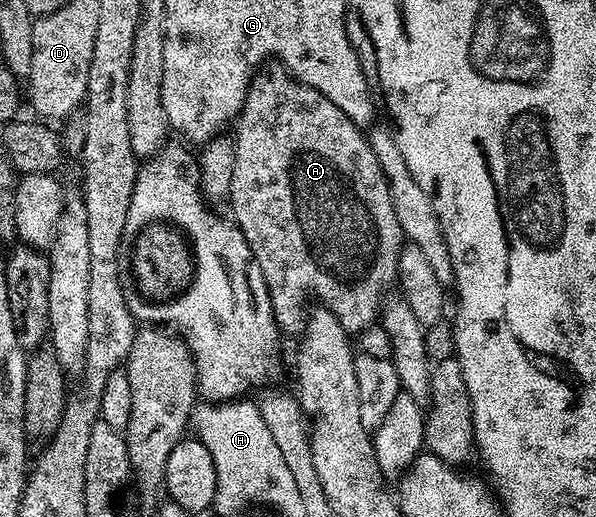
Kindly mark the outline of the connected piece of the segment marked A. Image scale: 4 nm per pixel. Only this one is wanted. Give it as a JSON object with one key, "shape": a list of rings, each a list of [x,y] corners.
{"shape":[[[269,63],[258,68],[249,82],[249,90],[240,113],[235,118],[237,137],[233,141],[235,151],[235,171],[231,171],[228,204],[233,205],[232,220],[247,239],[253,252],[253,258],[259,263],[259,271],[263,271],[263,279],[269,288],[269,298],[273,304],[273,314],[284,318],[284,313],[297,313],[305,301],[305,293],[318,297],[320,304],[333,312],[343,323],[346,333],[360,335],[364,329],[378,320],[386,300],[384,295],[389,288],[394,288],[399,267],[399,255],[403,244],[401,224],[395,215],[395,207],[391,203],[391,195],[387,187],[387,179],[379,167],[379,161],[371,151],[366,134],[346,115],[327,99],[315,87],[307,87],[289,74],[288,69],[280,63]]]}

